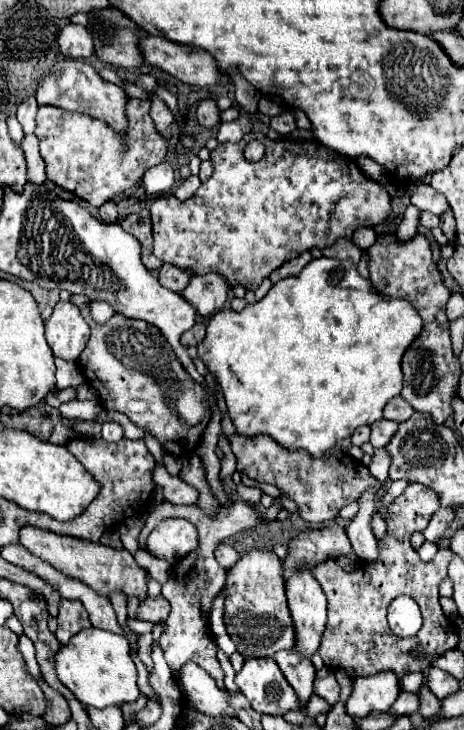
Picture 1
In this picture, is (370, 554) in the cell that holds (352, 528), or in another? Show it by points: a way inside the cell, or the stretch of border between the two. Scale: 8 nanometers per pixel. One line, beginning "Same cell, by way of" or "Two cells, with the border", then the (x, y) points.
Same cell, by way of (365, 533)

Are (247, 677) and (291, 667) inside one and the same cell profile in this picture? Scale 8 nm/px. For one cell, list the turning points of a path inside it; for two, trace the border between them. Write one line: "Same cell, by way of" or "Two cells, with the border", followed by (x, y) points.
Two cells, with the border (273, 657), (288, 684), (296, 693), (297, 703), (300, 703), (301, 710)

